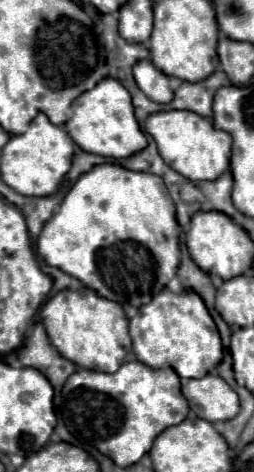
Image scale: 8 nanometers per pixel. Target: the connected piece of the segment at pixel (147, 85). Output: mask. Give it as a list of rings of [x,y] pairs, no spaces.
[[[142,59],[134,65],[134,79],[138,87],[156,103],[170,103],[174,93],[168,85],[168,77],[158,71],[148,59]]]

